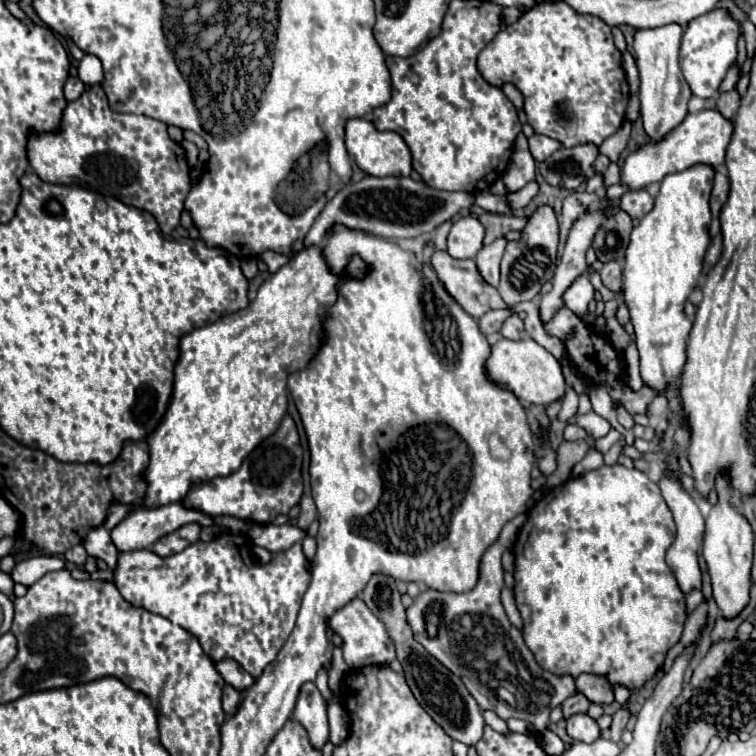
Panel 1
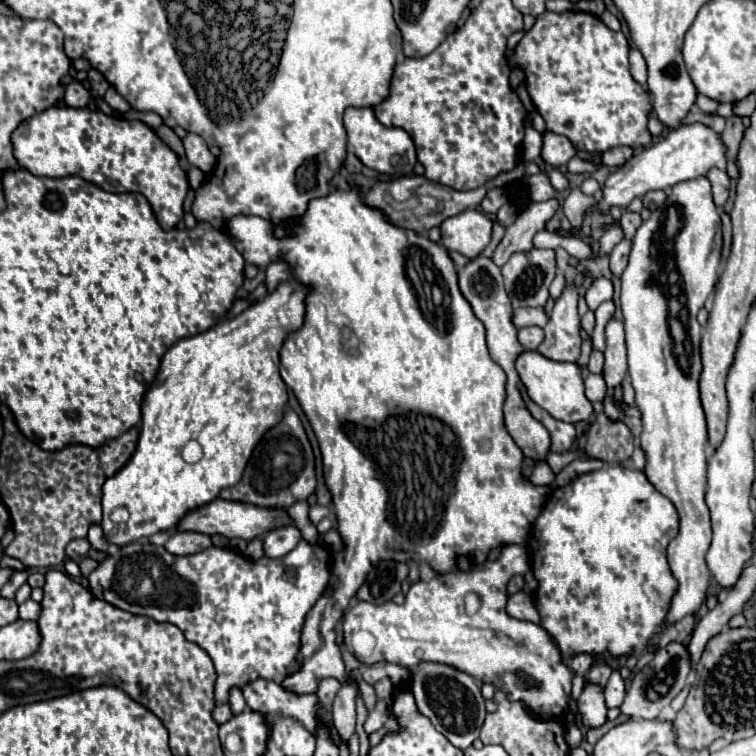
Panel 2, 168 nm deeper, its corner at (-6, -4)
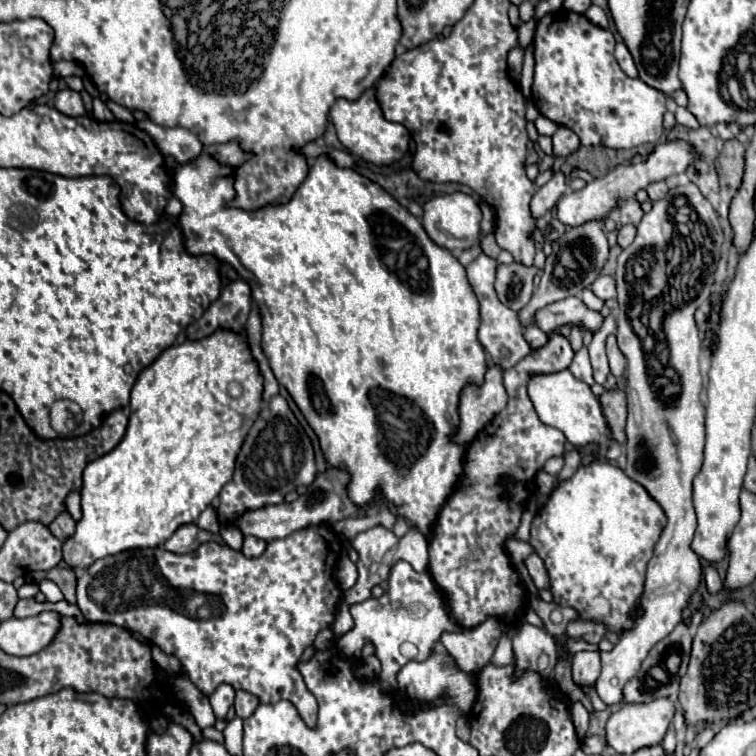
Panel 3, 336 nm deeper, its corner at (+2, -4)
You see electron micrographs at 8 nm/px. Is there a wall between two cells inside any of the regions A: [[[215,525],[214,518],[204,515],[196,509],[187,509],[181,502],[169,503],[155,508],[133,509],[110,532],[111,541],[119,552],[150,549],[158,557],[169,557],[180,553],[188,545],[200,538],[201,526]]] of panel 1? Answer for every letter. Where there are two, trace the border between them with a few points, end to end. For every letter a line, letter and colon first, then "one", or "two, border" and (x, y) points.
A: two, border (200, 526), (195, 521), (182, 524), (161, 536), (150, 547), (150, 550)

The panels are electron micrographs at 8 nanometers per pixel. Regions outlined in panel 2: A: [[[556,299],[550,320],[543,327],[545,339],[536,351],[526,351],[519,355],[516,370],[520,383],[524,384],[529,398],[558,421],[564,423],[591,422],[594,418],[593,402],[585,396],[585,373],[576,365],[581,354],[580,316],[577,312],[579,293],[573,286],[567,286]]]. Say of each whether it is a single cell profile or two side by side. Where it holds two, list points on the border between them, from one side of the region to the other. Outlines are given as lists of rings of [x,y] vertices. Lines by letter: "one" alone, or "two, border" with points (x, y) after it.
A: two, border (535, 351), (552, 360), (575, 362)

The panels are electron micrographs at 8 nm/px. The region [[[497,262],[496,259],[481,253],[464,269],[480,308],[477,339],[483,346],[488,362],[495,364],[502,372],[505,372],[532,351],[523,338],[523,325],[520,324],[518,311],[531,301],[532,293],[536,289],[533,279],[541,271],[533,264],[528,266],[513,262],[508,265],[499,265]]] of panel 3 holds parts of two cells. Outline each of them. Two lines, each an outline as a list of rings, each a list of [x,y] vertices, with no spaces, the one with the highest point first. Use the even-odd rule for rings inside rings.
[[[481,253],[475,261],[472,261],[465,267],[468,283],[471,286],[480,308],[480,324],[478,327],[477,339],[479,344],[488,357],[488,362],[498,366],[502,372],[507,371],[511,367],[522,360],[530,353],[531,347],[525,341],[522,335],[523,325],[520,324],[518,312],[509,309],[499,301],[495,291],[494,281],[496,279],[496,269],[498,261],[491,257],[487,257]]]
[[[498,264],[494,286],[499,301],[513,311],[523,309],[532,299],[532,293],[536,289],[533,279],[539,272],[540,269],[533,264]]]

